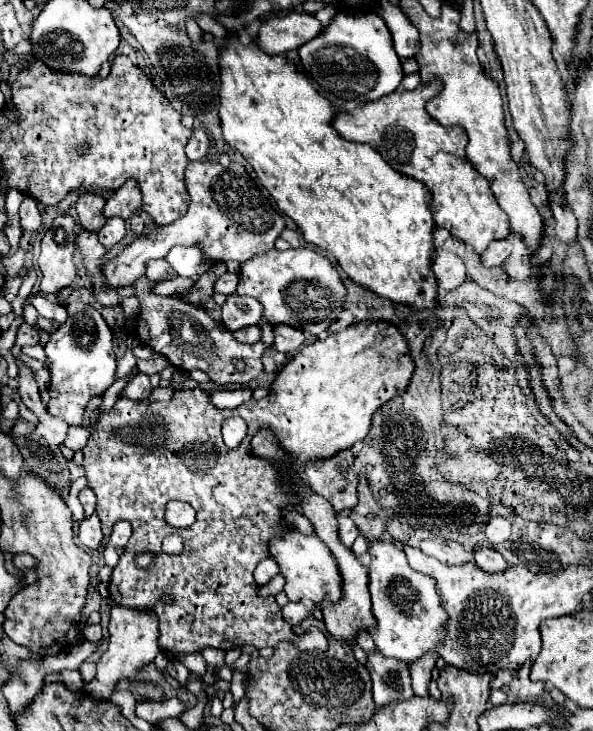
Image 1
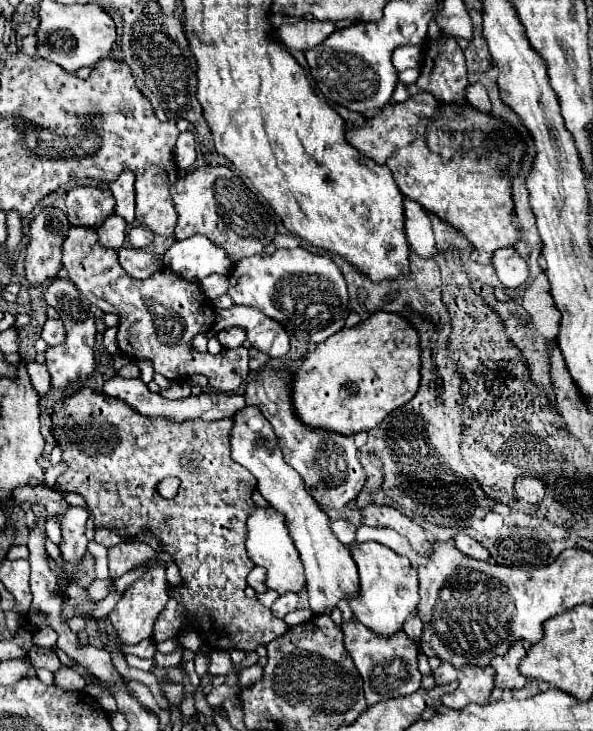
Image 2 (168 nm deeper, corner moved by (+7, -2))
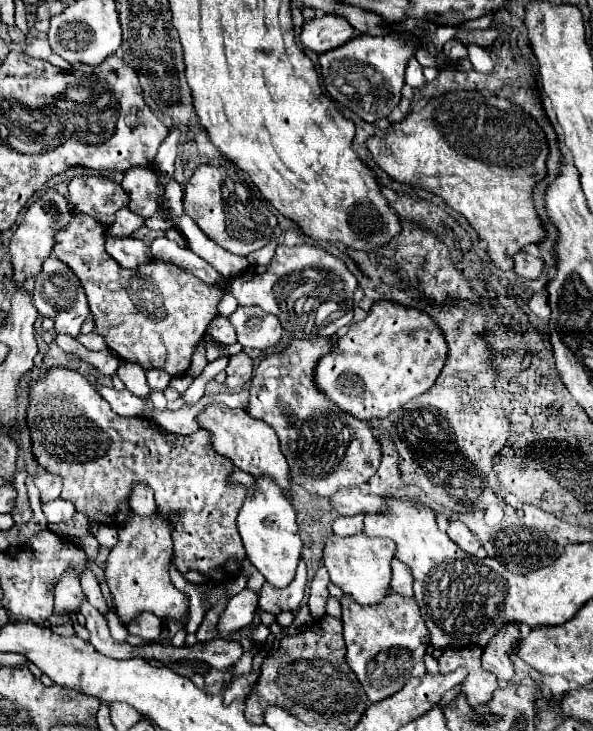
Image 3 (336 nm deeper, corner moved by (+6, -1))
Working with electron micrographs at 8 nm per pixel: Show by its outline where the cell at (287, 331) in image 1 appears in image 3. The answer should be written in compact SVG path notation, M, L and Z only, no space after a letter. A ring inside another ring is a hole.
M238 306L230 316L230 322L236 328L238 342L244 348L266 350L282 340L280 320L264 310L258 310L258 306Z

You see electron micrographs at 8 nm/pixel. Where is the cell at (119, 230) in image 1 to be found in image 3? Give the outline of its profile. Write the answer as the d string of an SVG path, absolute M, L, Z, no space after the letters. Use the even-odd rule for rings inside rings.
M128 208L118 210L114 224L110 224L106 230L110 236L120 236L120 238L128 238L132 236L134 230L138 230L144 224L144 218L138 218L134 212L130 212Z

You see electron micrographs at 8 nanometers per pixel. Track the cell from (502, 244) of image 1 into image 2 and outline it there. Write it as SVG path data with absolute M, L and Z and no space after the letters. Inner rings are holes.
M513 247L495 251L493 267L497 271L499 281L507 289L515 289L515 287L523 285L529 279L529 267L527 267L525 259Z

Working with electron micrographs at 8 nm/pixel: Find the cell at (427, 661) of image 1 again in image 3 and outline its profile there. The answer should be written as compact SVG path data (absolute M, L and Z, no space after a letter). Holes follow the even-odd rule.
M392 560L392 588L396 594L402 594L404 598L412 598L412 576L410 576L410 570L398 562L398 560Z

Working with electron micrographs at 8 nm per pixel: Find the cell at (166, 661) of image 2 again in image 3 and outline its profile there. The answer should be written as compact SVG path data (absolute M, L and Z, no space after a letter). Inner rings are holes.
M176 566L170 568L170 576L172 576L172 584L176 584L178 590L184 590L184 594L190 596L190 618L186 620L186 626L184 626L184 628L186 628L188 634L196 634L196 630L198 630L198 626L202 624L204 614L206 614L206 610L208 610L208 604L204 602L204 598L202 598L202 594L200 594L200 592L204 592L204 590L200 590L200 586L198 586L198 590L196 590L196 584L186 582L184 576L176 570Z

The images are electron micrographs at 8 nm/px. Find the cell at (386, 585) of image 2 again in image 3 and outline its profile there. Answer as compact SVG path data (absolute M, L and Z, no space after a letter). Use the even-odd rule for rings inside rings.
M364 532L346 538L332 534L324 546L324 566L330 574L330 580L342 588L344 594L362 606L374 606L386 598L386 594L390 594L394 554L396 546L390 538L370 538Z

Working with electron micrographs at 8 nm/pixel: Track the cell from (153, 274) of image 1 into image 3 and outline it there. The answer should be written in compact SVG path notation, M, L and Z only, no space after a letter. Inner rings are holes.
M106 236L106 252L122 266L128 270L136 270L138 266L146 264L152 260L148 244L136 238L112 238Z

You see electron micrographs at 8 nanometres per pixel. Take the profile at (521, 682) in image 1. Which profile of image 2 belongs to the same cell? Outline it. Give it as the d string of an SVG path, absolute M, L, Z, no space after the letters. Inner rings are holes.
M515 641L507 655L503 657L495 657L491 661L491 667L495 669L495 685L501 689L521 689L527 679L519 673L519 659L525 657L525 647L523 641Z

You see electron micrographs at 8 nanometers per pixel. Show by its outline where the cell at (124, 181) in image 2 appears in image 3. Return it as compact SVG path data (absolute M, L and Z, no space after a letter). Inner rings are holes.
M150 168L126 170L122 188L130 196L128 208L134 210L134 214L138 214L142 218L150 218L162 206L164 188L162 188L156 172Z

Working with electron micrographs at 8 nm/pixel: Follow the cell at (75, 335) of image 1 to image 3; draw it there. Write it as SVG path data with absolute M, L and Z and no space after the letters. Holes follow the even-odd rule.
M50 256L44 266L42 272L34 278L34 290L32 290L32 298L34 298L34 306L42 316L50 316L54 318L56 326L54 332L58 334L68 334L68 336L78 336L82 330L82 324L86 320L86 316L90 314L88 302L86 302L86 294L82 290L80 280L76 278L76 274L58 258Z

